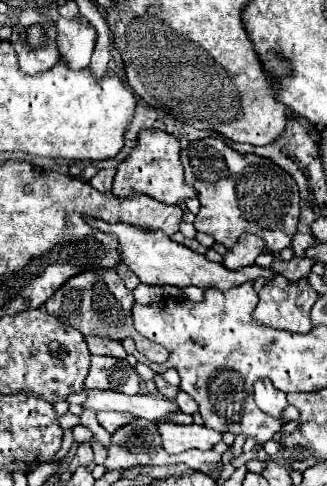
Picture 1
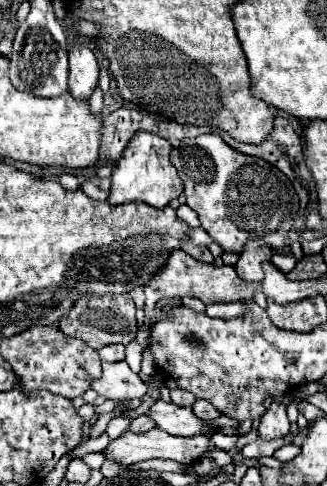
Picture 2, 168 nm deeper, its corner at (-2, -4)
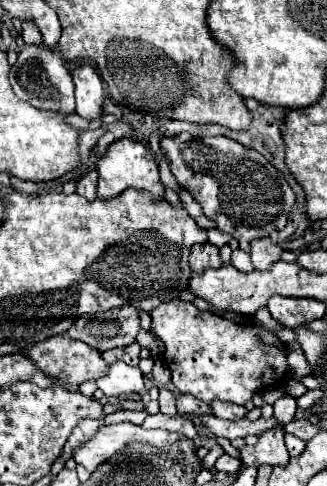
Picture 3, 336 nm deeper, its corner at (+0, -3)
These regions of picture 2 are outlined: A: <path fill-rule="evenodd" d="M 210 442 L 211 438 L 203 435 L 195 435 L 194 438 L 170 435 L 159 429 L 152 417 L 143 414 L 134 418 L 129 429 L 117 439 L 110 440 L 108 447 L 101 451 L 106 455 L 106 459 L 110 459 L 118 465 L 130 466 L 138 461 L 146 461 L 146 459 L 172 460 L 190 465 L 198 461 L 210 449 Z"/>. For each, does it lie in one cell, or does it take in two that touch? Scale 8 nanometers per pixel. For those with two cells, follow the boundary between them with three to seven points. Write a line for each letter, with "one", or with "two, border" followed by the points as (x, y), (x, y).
A: two, border (156, 427), (141, 432), (128, 430)

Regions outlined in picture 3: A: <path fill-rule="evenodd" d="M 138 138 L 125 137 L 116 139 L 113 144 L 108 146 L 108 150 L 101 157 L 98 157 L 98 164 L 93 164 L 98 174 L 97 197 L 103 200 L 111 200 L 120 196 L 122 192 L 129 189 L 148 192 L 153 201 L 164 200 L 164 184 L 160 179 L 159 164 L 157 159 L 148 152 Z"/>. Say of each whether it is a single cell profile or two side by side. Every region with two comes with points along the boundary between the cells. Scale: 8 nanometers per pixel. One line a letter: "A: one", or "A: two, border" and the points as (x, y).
A: one

